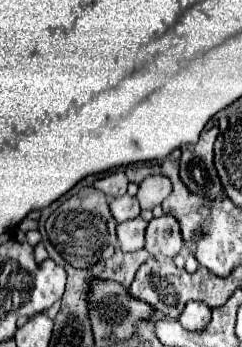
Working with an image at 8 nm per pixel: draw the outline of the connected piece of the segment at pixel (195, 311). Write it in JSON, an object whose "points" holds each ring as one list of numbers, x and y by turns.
{"points":[[188,301,184,311,180,313,178,321,182,323,182,327,186,327,190,331,202,329,210,321,210,307,202,301]]}

